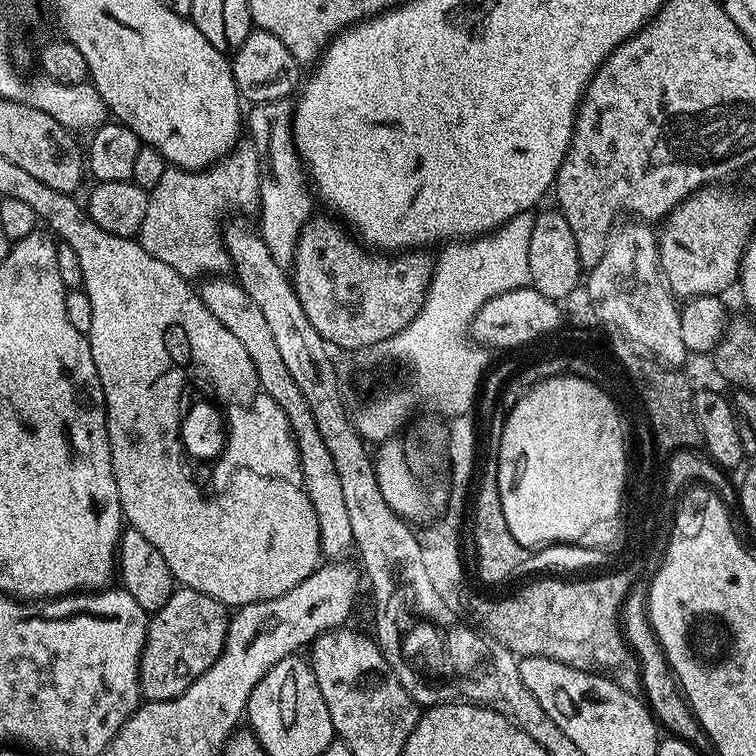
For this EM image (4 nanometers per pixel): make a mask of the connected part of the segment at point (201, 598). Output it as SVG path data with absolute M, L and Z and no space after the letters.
M177 587L170 602L162 610L151 613L144 649L140 655L140 695L145 701L172 700L186 691L191 684L222 654L229 609L222 602L193 588Z

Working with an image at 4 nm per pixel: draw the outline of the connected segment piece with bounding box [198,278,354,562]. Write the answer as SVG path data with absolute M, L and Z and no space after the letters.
M208 278L199 285L200 301L242 342L246 354L250 354L250 362L254 362L254 370L260 379L260 387L286 414L292 437L298 450L300 469L304 479L304 492L314 506L314 514L318 514L318 534L320 535L320 551L329 561L335 562L345 554L352 552L352 531L350 530L350 513L346 510L346 494L342 494L342 481L338 479L338 466L334 466L334 458L330 458L330 450L326 450L326 442L322 442L322 434L318 434L318 425L314 422L314 414L310 406L306 406L306 398L302 390L298 390L298 382L290 378L290 370L282 362L282 354L270 334L270 325L258 310L257 304L250 299L250 294L242 290L235 279Z

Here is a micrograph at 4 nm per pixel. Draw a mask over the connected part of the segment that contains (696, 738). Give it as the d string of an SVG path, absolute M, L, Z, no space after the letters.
M633 579L632 588L628 591L628 596L624 599L624 610L622 613L622 627L624 629L624 639L628 642L628 647L638 658L640 663L640 677L644 679L644 696L646 703L653 716L661 725L664 724L669 729L671 735L679 740L689 742L700 742L705 739L704 728L696 720L696 715L692 712L692 707L684 699L680 685L676 682L676 675L672 673L672 668L668 660L664 657L664 651L660 644L652 644L656 636L648 636L649 628L644 628L644 621L648 619L648 593L644 591L644 584L639 584L637 579Z

